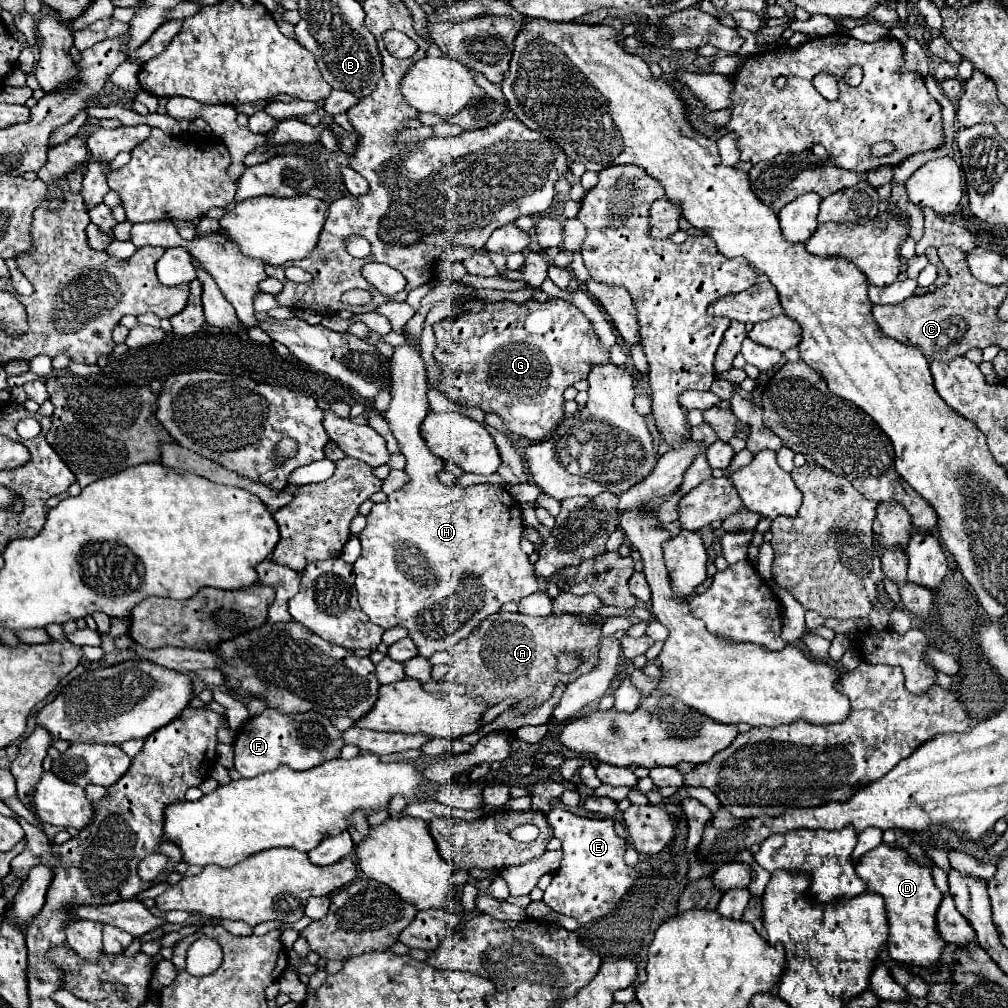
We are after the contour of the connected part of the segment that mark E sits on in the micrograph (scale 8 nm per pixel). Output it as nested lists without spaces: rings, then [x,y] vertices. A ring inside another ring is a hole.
[[[557,807],[547,813],[547,821],[553,827],[555,837],[563,843],[563,859],[551,885],[545,889],[543,901],[553,911],[569,915],[583,925],[605,917],[617,907],[637,879],[637,871],[623,861],[627,849],[625,839],[615,833],[611,819],[587,819]]]

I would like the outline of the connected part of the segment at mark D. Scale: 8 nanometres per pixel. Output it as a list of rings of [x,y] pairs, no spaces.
[[[881,843],[877,849],[863,855],[861,861],[857,861],[857,875],[865,881],[867,889],[877,891],[885,899],[885,911],[889,921],[887,949],[891,959],[907,965],[937,965],[945,943],[939,937],[935,925],[935,913],[941,903],[941,891],[933,883],[931,869],[919,865],[907,853],[907,849],[889,847]]]

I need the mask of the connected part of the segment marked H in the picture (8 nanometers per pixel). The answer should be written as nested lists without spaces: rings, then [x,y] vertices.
[[[403,331],[403,335],[407,343],[395,347],[391,359],[391,403],[385,411],[385,421],[405,457],[405,473],[409,481],[391,493],[385,503],[373,505],[367,525],[359,535],[361,555],[353,563],[353,569],[357,573],[355,589],[361,611],[383,629],[405,627],[409,637],[415,639],[419,655],[429,659],[435,651],[445,651],[465,639],[485,617],[497,613],[503,603],[519,603],[523,597],[539,591],[539,579],[535,577],[529,557],[519,547],[523,537],[521,505],[503,487],[491,483],[445,487],[437,478],[444,461],[429,453],[419,433],[419,427],[429,413],[425,361],[415,341],[409,339],[409,333]]]

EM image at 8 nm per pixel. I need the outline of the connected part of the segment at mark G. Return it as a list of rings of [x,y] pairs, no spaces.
[[[531,299],[517,305],[513,301],[487,303],[479,313],[461,313],[453,319],[433,325],[437,347],[433,357],[441,369],[441,377],[433,383],[449,401],[465,407],[479,407],[497,413],[505,427],[529,441],[543,441],[563,419],[563,391],[585,379],[591,363],[607,363],[609,349],[603,349],[589,319],[563,299],[543,303]]]

